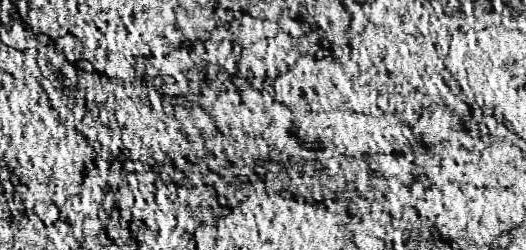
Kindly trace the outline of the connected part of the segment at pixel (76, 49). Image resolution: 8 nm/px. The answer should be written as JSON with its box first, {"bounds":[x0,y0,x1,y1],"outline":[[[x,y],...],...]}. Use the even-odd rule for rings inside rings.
{"bounds":[56,34,83,64],"outline":[[[67,34],[63,38],[59,38],[56,42],[59,50],[65,54],[66,58],[69,58],[73,64],[77,64],[79,60],[83,60],[83,46],[81,46],[81,40],[73,34]]]}

